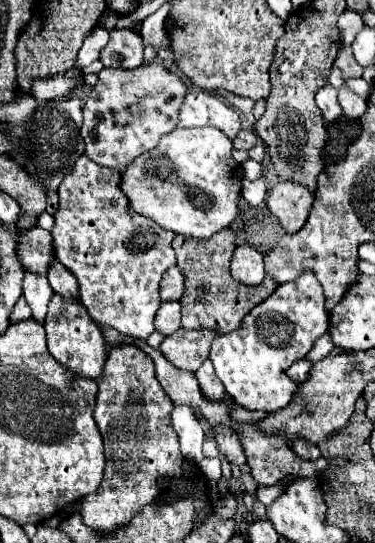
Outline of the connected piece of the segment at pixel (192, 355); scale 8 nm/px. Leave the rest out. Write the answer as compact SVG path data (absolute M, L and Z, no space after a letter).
M177 330L175 334L165 336L161 344L161 352L169 362L179 370L197 372L197 368L209 358L209 350L213 340L219 336L217 330Z

